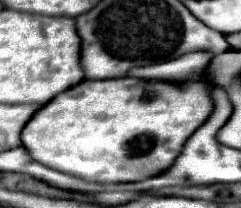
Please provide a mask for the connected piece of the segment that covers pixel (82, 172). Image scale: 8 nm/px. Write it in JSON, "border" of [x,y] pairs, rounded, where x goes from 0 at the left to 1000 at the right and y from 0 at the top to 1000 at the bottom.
{"border":[[[855,332],[830,341],[822,380],[763,399],[705,389],[606,389],[556,370],[423,380],[423,389],[340,389],[257,457],[232,457],[166,543],[149,582],[100,630],[100,707],[124,726],[133,764],[340,851],[382,880],[465,880],[465,870],[598,870],[689,822],[722,764],[747,745],[772,668],[871,563],[888,524],[880,409],[846,370]]]}

